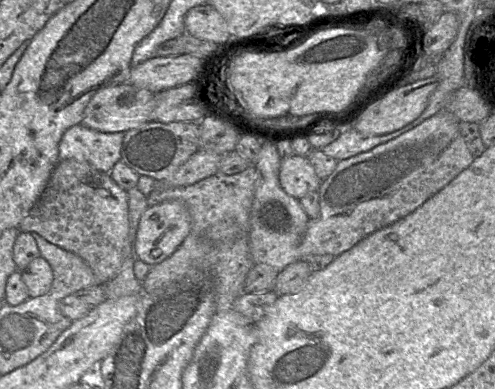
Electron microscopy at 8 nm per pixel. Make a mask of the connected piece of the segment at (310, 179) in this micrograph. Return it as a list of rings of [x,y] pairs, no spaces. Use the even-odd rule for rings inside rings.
[[[294,154],[281,158],[279,182],[288,195],[300,200],[307,193],[318,191],[322,180],[307,157]]]

